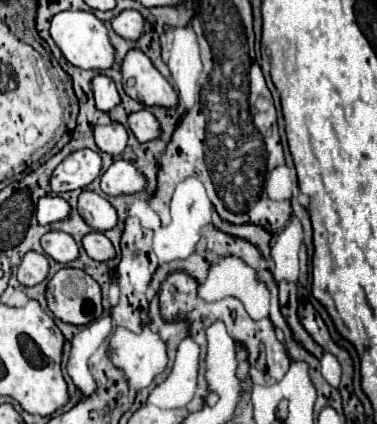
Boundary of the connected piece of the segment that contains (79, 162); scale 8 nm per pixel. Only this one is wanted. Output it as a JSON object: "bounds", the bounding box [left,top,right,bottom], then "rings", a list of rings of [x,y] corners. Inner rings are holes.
{"bounds":[51,149,101,193],"rings":[[[79,149],[67,155],[51,177],[51,191],[63,193],[71,189],[83,189],[101,173],[101,157],[91,149]]]}

